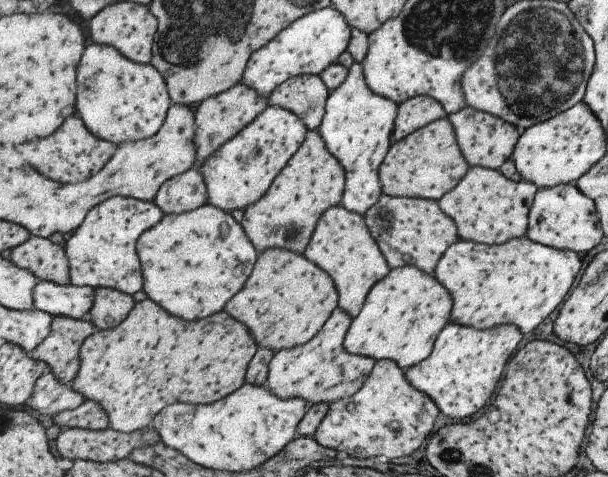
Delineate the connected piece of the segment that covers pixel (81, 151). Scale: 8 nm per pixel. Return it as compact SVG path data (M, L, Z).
M68 116L68 120L64 120L64 124L52 136L44 140L30 140L18 146L18 152L26 158L26 162L32 168L36 168L42 176L62 184L81 183L89 176L100 172L100 169L104 168L108 160L114 156L116 149L116 143L96 138L95 134L88 132L78 116Z

